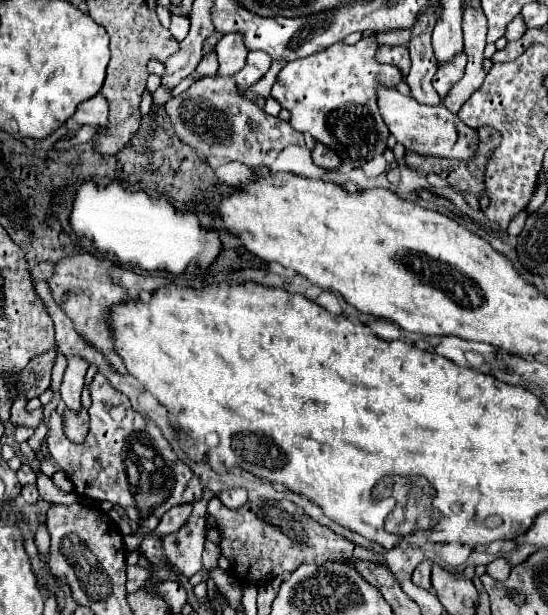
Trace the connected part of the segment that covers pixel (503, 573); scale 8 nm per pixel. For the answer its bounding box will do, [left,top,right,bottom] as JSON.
[486,559,510,581]

